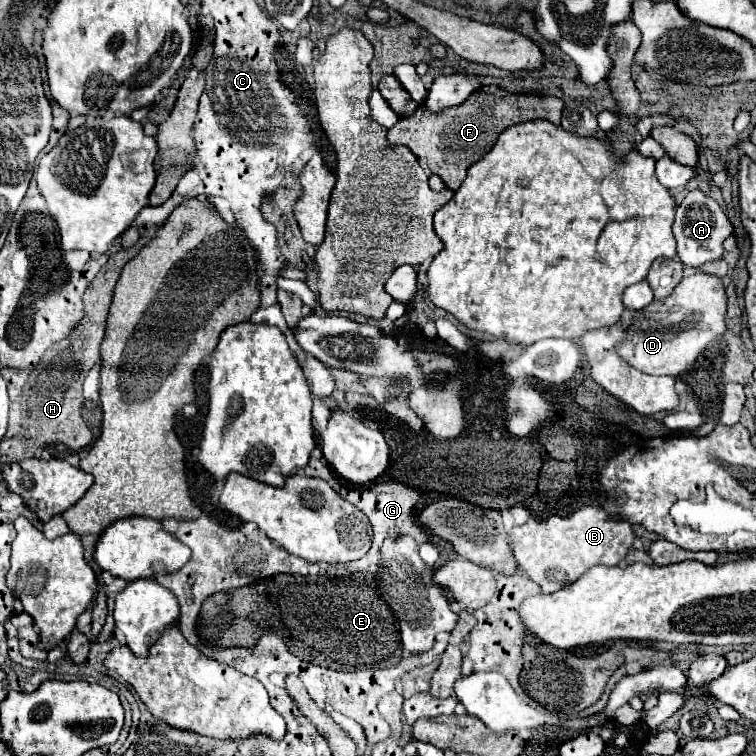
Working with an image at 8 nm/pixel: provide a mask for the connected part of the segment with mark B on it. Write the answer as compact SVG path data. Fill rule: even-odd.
M584 506L564 518L550 516L546 520L538 520L536 513L530 511L528 522L510 532L510 544L520 570L540 584L544 594L554 594L566 584L576 582L596 564L618 566L632 548L634 538L636 534L626 520L610 518L608 512L594 506Z

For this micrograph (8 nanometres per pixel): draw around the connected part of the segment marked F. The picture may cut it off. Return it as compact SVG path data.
M482 86L466 102L444 108L438 114L432 114L426 106L420 106L412 116L400 118L398 124L388 130L388 140L390 144L408 146L418 158L426 158L428 168L444 180L446 188L456 192L466 178L466 170L494 146L504 128L538 118L560 124L562 106L562 98L550 94L510 92L500 86Z

